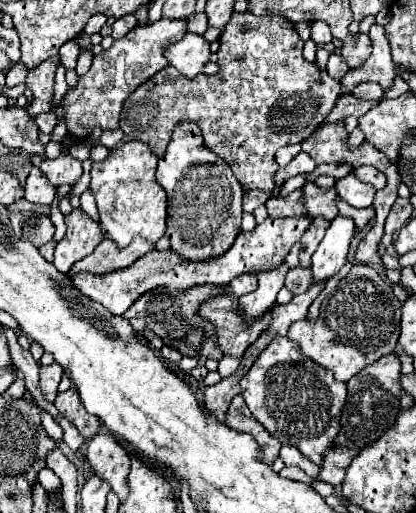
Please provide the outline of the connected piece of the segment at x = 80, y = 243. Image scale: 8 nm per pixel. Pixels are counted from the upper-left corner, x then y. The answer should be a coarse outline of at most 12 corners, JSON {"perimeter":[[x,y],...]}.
{"perimeter":[[82,210],[64,216],[66,236],[54,266],[64,274],[102,242],[100,226]]}

